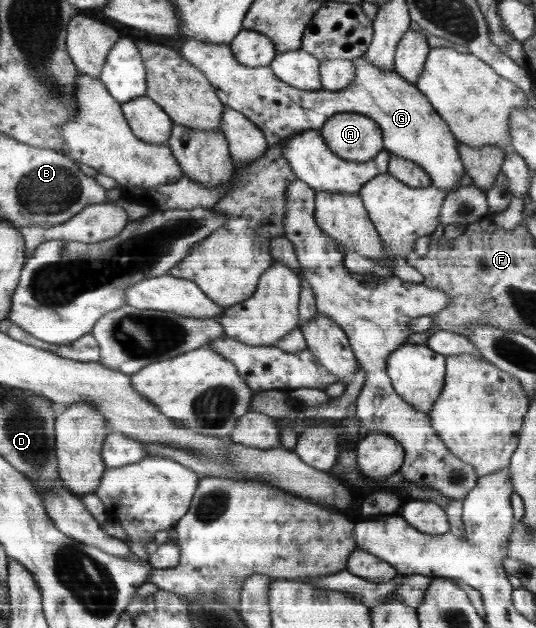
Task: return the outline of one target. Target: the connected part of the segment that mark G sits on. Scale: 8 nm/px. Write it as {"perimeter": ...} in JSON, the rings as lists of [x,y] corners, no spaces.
{"perimeter":[[[187,39],[185,42],[181,43],[181,46],[183,46],[183,48],[179,48],[178,46],[180,54],[190,63],[193,63],[196,67],[198,67],[200,71],[203,71],[203,74],[209,79],[211,86],[216,88],[218,98],[222,100],[222,103],[225,104],[226,107],[230,107],[231,109],[237,110],[237,112],[241,112],[241,114],[243,114],[247,119],[250,119],[251,122],[253,122],[257,128],[259,128],[259,130],[263,131],[265,134],[265,139],[267,139],[267,145],[269,145],[269,147],[301,131],[319,131],[319,129],[325,125],[325,122],[329,118],[335,116],[335,114],[343,112],[358,113],[371,118],[371,120],[373,120],[379,126],[379,128],[381,128],[385,151],[396,154],[395,156],[399,156],[399,158],[405,158],[405,160],[415,162],[419,168],[423,168],[423,170],[427,172],[427,175],[429,178],[431,178],[433,185],[439,187],[441,190],[447,191],[449,194],[451,194],[454,190],[457,190],[459,187],[463,187],[457,185],[457,183],[459,183],[461,178],[465,176],[466,168],[463,167],[462,157],[458,153],[459,142],[454,138],[453,132],[450,131],[449,124],[447,124],[442,116],[434,110],[434,106],[431,106],[430,100],[422,94],[422,91],[420,91],[418,87],[415,86],[415,84],[407,82],[407,79],[404,79],[394,68],[391,70],[382,70],[381,67],[371,65],[371,62],[369,62],[364,56],[360,56],[352,60],[352,63],[354,64],[354,77],[345,88],[342,88],[338,91],[330,91],[325,89],[301,90],[300,88],[295,88],[294,86],[291,86],[290,84],[287,84],[286,82],[283,82],[281,79],[277,78],[271,68],[269,68],[269,65],[262,67],[248,67],[239,64],[239,61],[235,60],[234,56],[232,55],[232,50],[227,45],[206,43],[197,39]]]}

